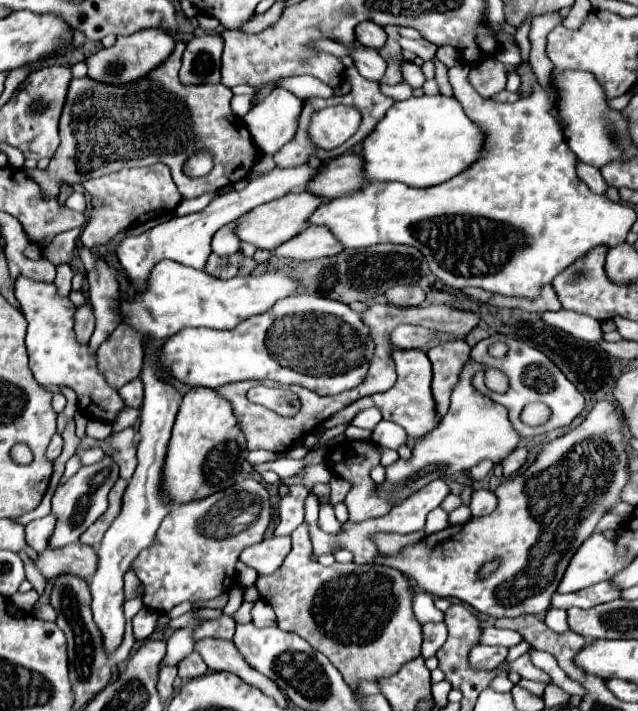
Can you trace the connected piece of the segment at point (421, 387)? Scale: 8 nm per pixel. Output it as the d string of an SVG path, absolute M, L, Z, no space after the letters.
M393 350L393 360L397 366L397 382L393 388L389 388L387 392L381 392L381 394L371 394L371 396L355 400L353 404L349 404L347 408L343 408L335 416L331 416L327 422L323 422L323 428L333 428L341 422L349 422L357 412L375 406L381 410L383 420L391 420L391 422L399 424L415 440L419 440L421 436L431 432L431 428L435 428L439 424L439 414L437 414L435 398L431 392L431 362L429 362L429 358L425 356L423 350Z

